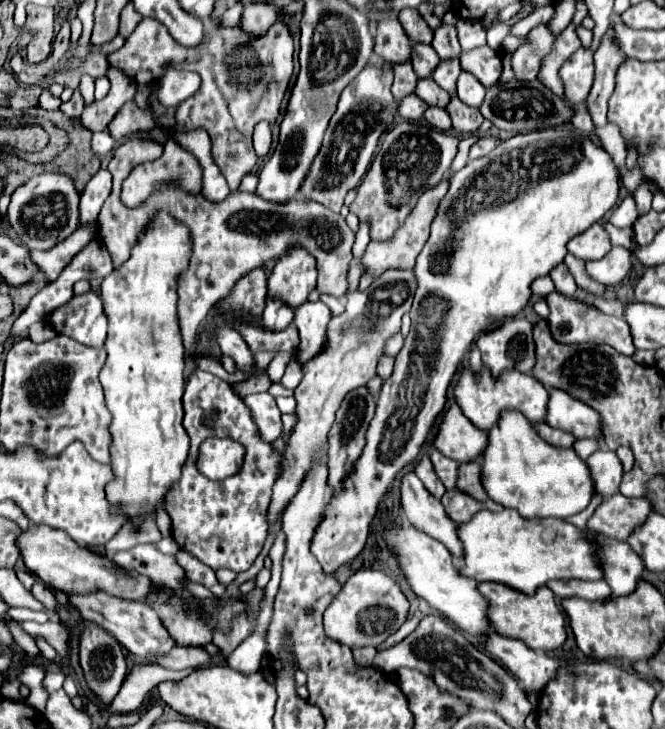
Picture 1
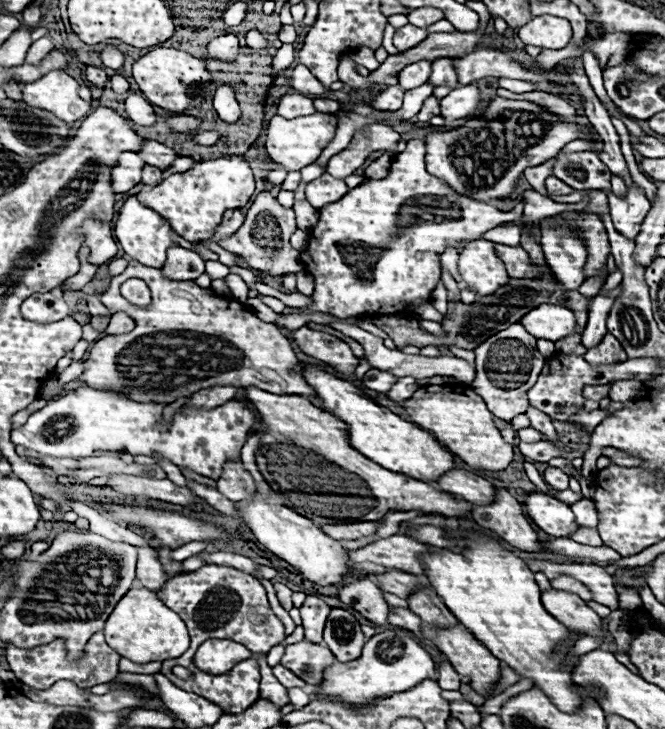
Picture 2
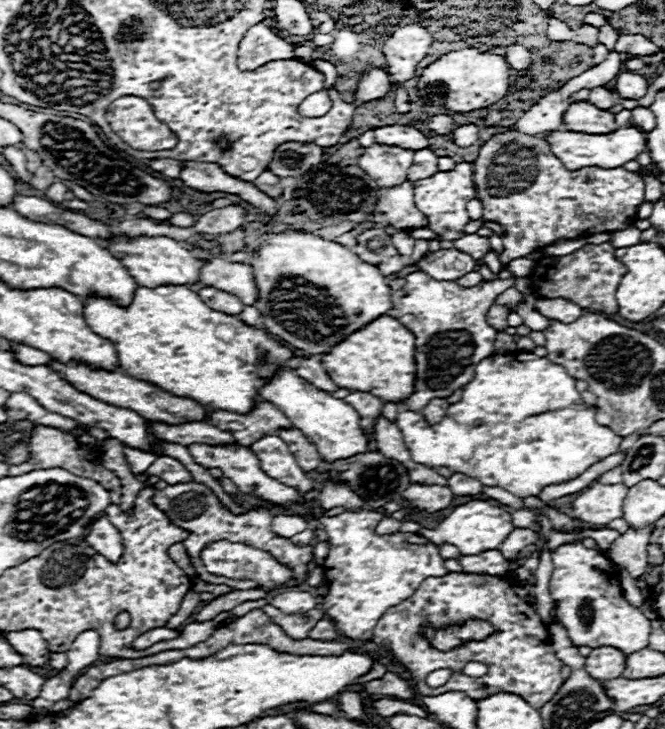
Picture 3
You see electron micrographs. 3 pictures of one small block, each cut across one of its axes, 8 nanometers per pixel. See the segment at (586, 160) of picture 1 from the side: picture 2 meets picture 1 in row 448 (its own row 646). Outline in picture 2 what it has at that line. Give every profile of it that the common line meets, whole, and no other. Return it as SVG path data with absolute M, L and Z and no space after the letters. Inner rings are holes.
M386 630L382 634L374 634L364 644L360 658L352 662L334 662L324 672L320 694L350 706L352 704L366 706L366 704L372 704L376 698L386 698L386 696L392 696L394 692L410 690L412 686L420 684L424 678L432 678L432 680L438 678L430 654L410 636L396 630Z

